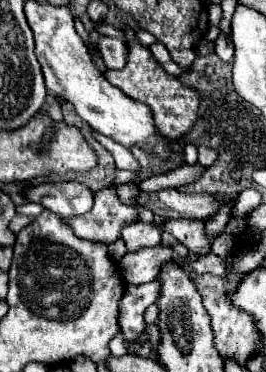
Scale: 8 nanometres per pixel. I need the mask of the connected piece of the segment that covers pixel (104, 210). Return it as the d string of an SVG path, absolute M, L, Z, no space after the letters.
M102 188L94 194L92 210L78 218L68 218L66 224L84 240L110 244L120 238L124 226L134 224L136 220L138 212L132 206L122 204L114 188Z

